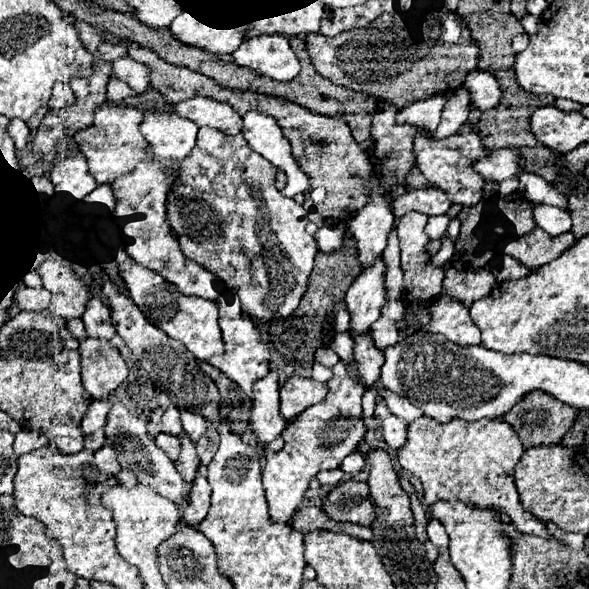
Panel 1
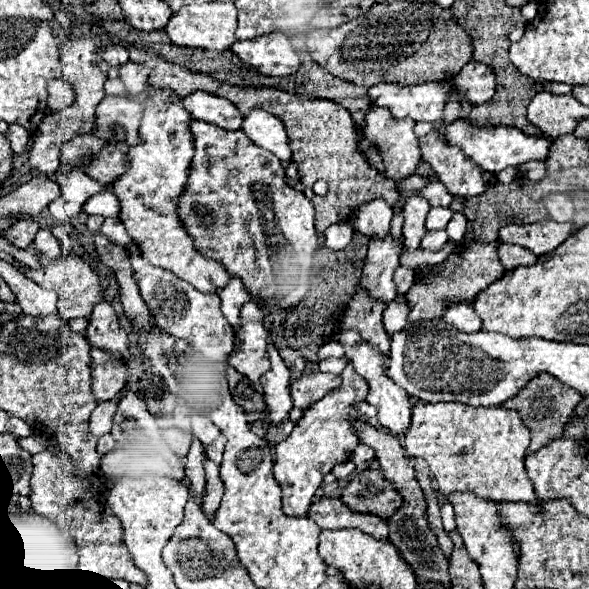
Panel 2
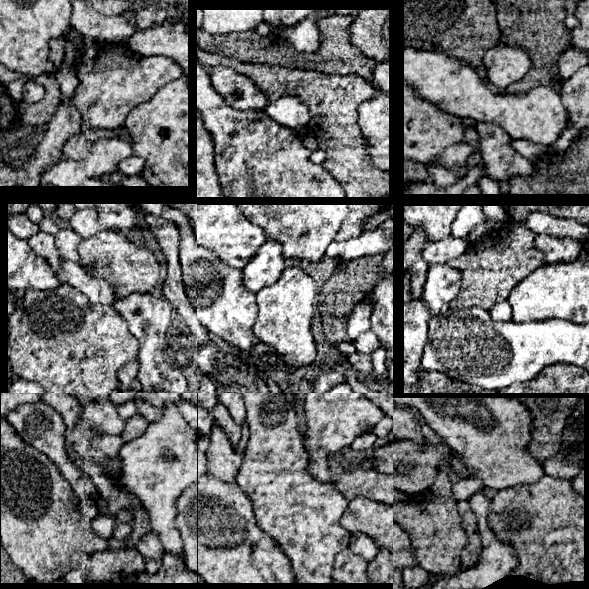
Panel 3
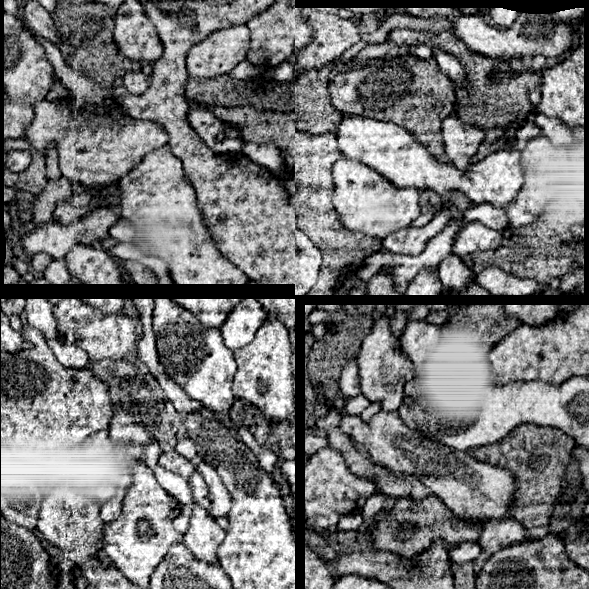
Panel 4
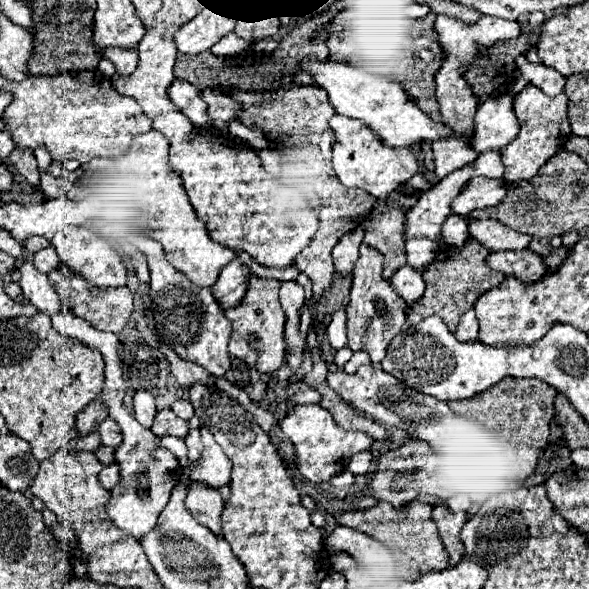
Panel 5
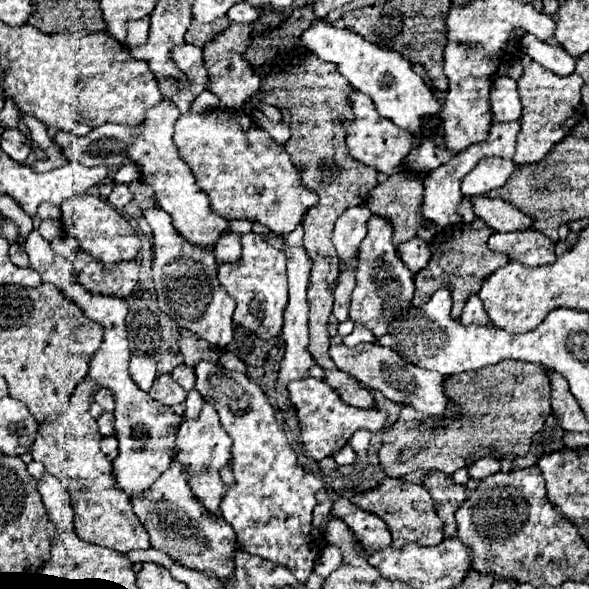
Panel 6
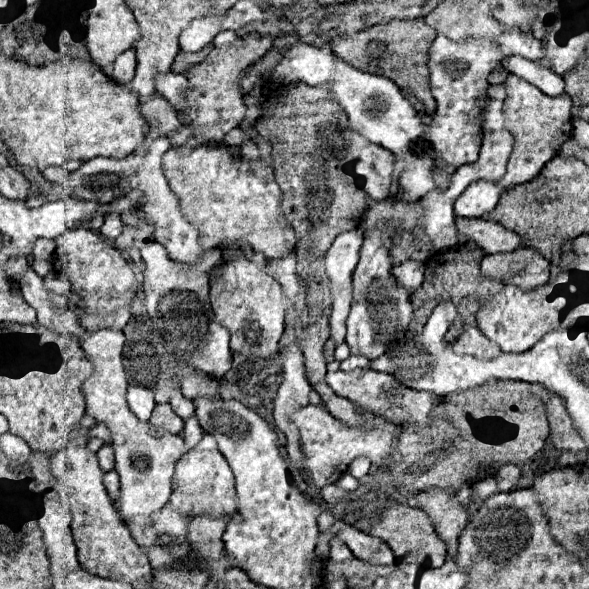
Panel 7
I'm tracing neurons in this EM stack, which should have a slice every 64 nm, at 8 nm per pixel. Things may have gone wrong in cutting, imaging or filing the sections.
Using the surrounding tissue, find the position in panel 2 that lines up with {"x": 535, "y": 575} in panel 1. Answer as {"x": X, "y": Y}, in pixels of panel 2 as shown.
{"x": 551, "y": 561}

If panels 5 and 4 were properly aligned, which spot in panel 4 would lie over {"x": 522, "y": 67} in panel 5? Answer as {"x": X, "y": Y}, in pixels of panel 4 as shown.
{"x": 525, "y": 114}

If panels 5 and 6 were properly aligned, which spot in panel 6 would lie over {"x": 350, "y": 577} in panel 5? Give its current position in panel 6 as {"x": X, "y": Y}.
{"x": 346, "y": 552}

